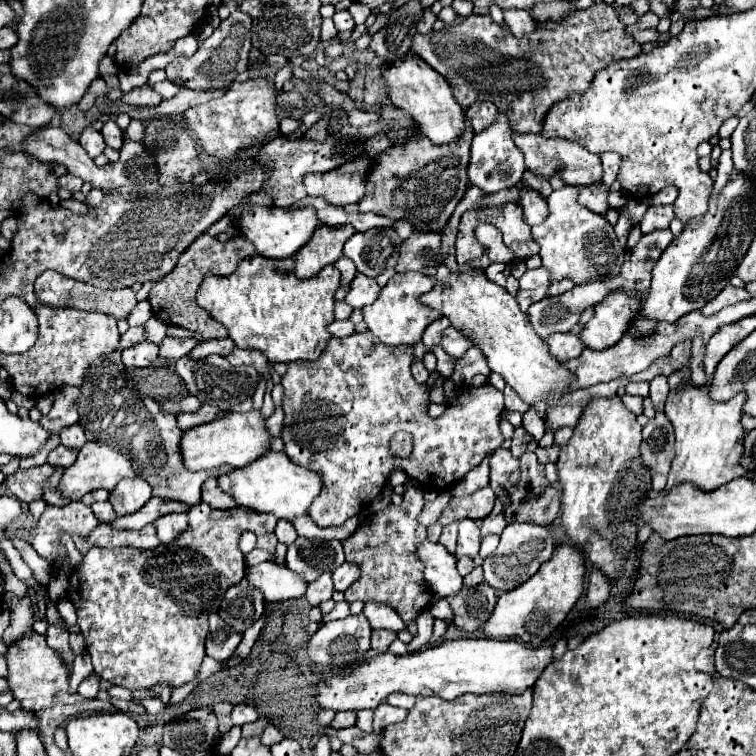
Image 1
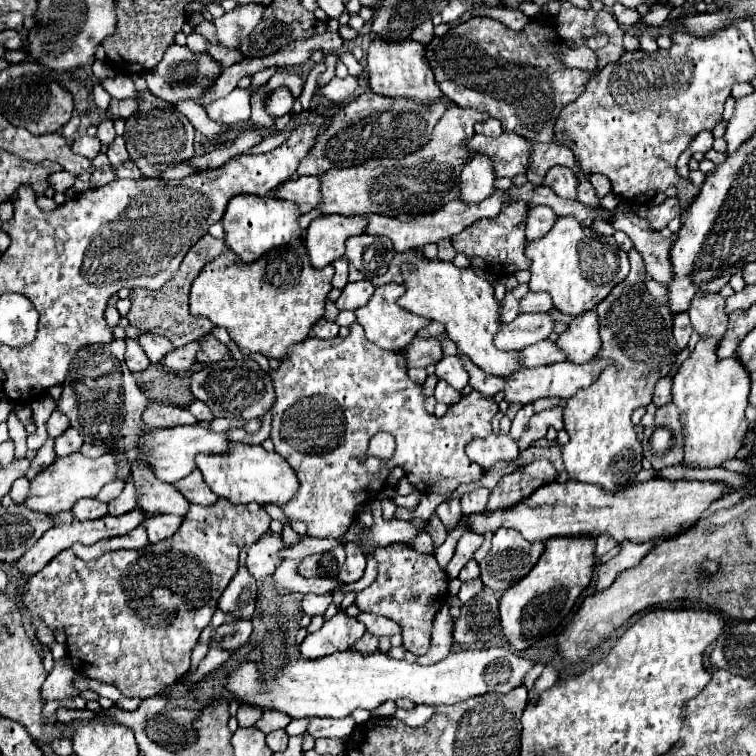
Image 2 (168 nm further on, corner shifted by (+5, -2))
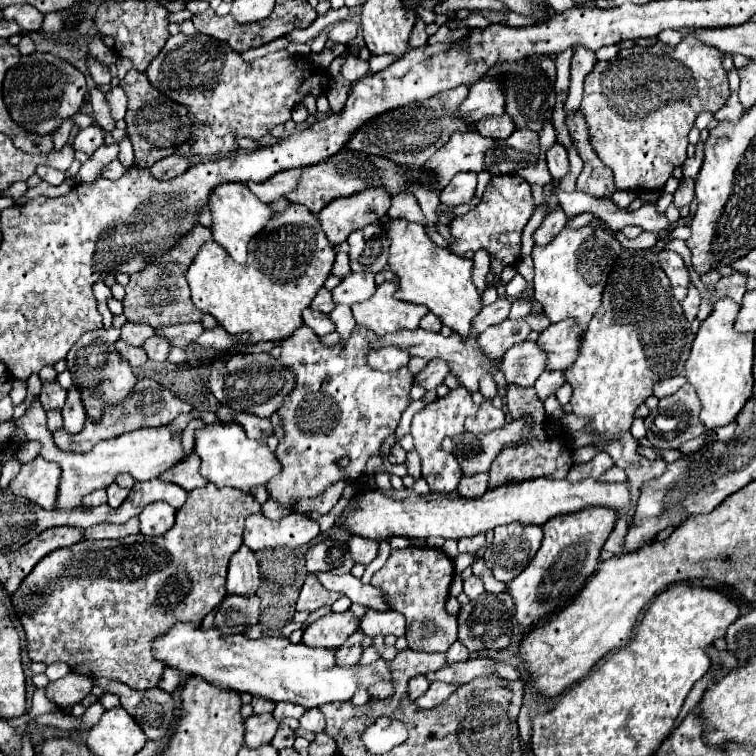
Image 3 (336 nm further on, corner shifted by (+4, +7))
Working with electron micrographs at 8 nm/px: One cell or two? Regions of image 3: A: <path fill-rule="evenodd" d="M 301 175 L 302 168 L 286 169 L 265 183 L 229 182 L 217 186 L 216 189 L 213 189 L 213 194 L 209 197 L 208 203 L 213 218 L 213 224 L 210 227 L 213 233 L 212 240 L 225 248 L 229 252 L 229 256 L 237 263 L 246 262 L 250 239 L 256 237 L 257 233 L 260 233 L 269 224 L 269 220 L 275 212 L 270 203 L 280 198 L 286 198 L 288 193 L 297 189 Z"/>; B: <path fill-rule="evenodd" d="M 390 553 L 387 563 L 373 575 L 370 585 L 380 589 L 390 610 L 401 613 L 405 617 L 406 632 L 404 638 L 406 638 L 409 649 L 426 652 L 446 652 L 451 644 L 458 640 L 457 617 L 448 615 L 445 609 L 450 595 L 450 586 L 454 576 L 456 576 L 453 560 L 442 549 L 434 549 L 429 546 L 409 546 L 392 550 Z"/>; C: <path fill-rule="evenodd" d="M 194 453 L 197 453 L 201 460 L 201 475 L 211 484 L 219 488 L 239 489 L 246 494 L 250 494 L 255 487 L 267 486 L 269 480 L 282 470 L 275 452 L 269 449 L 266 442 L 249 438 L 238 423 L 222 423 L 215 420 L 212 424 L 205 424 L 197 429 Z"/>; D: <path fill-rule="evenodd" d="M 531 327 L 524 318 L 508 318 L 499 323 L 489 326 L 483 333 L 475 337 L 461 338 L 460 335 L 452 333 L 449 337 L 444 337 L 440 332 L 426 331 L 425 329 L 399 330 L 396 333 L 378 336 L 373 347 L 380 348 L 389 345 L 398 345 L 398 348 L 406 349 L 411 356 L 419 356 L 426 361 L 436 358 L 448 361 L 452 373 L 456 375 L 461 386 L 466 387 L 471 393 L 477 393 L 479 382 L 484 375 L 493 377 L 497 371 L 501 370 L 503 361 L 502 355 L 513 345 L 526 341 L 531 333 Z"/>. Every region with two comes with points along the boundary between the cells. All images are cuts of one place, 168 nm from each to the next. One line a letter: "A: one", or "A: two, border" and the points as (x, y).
A: two, border (247, 184), (246, 186), (258, 198), (269, 204)
B: one
C: one
D: two, border (475, 337), (477, 346), (487, 356), (501, 356)

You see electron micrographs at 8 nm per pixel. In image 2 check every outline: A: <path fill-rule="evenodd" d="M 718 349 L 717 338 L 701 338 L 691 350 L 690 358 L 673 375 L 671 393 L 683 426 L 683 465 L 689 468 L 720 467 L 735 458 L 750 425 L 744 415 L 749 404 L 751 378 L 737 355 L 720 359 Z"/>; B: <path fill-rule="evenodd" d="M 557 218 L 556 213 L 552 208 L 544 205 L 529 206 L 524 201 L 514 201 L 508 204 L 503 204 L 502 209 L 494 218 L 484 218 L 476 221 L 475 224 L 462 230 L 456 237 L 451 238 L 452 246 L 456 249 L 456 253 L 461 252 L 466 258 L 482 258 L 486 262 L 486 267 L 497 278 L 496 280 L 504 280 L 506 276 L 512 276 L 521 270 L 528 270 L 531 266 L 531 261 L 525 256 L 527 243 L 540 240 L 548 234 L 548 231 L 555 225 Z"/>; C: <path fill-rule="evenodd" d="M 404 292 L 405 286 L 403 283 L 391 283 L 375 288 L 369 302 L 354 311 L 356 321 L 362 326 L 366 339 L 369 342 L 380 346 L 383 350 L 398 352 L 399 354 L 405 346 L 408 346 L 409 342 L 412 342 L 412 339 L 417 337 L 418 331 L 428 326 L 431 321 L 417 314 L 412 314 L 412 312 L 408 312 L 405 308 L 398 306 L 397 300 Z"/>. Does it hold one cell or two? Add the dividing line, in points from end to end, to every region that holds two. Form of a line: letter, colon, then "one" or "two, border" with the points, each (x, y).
A: one
B: two, border (530, 206), (527, 210), (524, 226), (524, 235), (527, 242)
C: one

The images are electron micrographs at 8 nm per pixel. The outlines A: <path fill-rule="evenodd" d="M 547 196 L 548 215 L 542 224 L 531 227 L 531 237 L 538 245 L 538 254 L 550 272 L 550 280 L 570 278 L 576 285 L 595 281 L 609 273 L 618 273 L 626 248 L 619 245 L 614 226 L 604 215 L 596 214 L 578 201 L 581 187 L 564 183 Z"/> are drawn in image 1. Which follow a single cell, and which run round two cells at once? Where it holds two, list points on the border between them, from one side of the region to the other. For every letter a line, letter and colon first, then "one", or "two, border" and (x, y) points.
A: one

